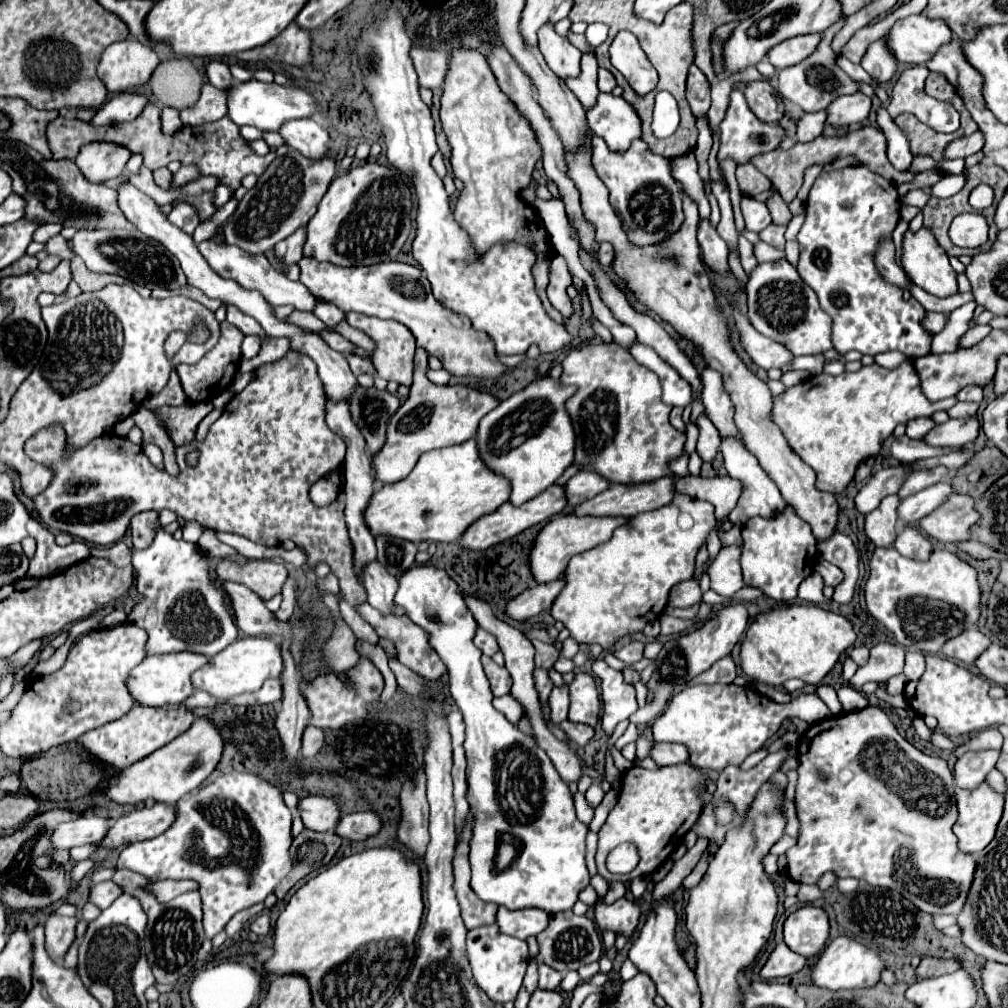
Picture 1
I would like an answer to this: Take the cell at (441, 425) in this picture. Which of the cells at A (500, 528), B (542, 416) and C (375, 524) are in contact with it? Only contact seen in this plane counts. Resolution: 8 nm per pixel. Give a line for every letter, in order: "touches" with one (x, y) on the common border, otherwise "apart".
A: apart
B: touches (484, 415)
C: touches (423, 454)

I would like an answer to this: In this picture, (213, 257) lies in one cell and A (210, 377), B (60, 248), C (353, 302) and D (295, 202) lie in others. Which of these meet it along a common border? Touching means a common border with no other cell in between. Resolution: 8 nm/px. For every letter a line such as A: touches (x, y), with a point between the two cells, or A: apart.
A: apart
B: apart
C: touches (308, 289)
D: touches (242, 249)

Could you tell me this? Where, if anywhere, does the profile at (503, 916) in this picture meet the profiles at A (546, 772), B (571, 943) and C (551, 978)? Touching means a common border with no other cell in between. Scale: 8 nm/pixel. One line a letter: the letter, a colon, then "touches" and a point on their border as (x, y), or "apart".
A: touches (525, 907)
B: touches (546, 926)
C: apart

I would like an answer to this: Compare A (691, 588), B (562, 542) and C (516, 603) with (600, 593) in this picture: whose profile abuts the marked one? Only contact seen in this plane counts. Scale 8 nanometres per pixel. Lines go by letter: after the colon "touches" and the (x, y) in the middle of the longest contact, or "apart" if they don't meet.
A: touches (675, 585)
B: touches (593, 546)
C: touches (557, 594)

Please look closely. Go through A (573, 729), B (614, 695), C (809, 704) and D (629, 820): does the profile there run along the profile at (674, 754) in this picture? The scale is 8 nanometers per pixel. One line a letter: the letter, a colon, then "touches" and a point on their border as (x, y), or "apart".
A: apart
B: apart
C: touches (676, 742)
D: touches (673, 764)

